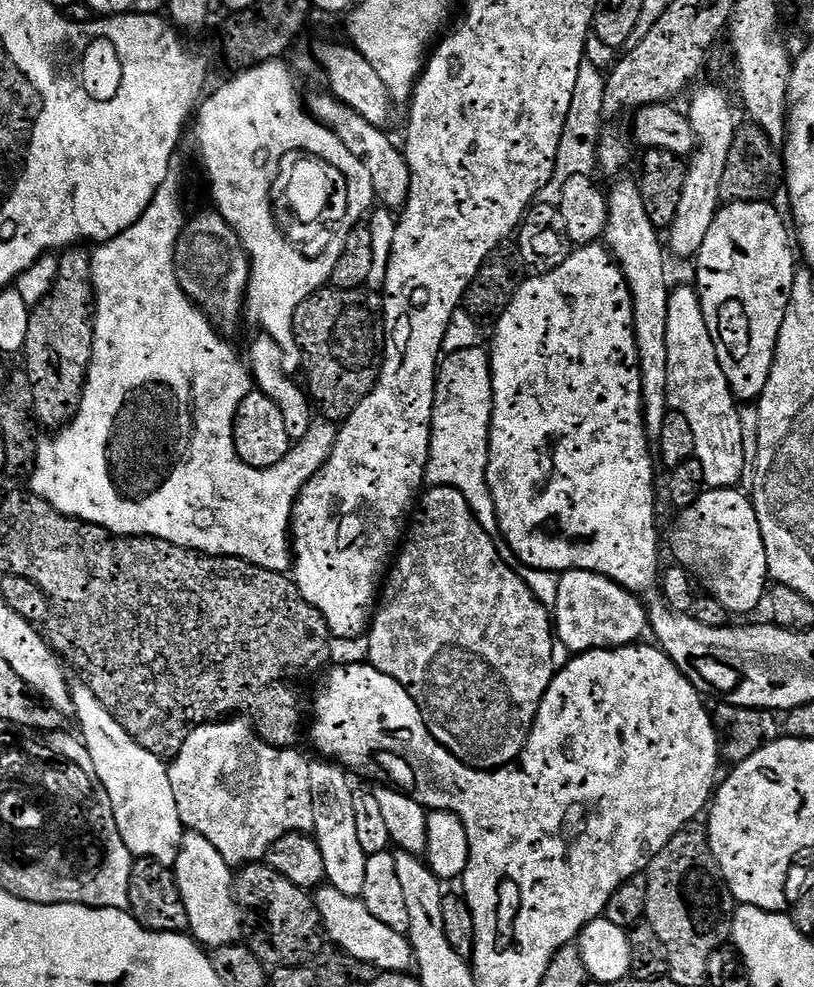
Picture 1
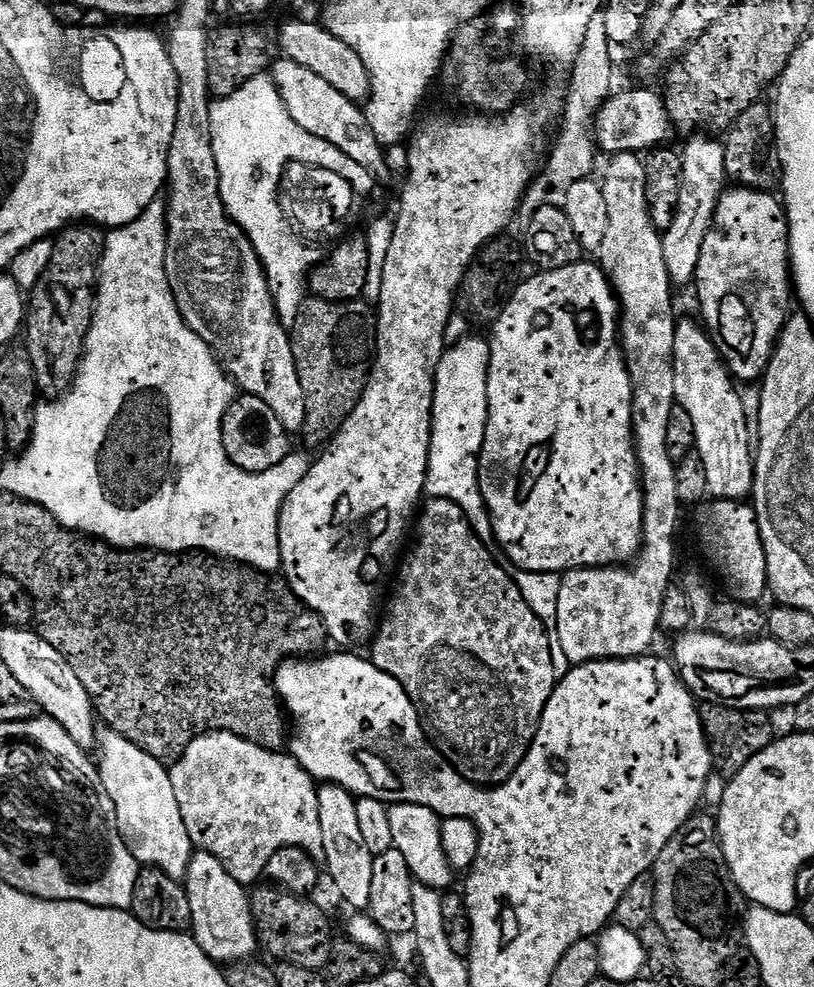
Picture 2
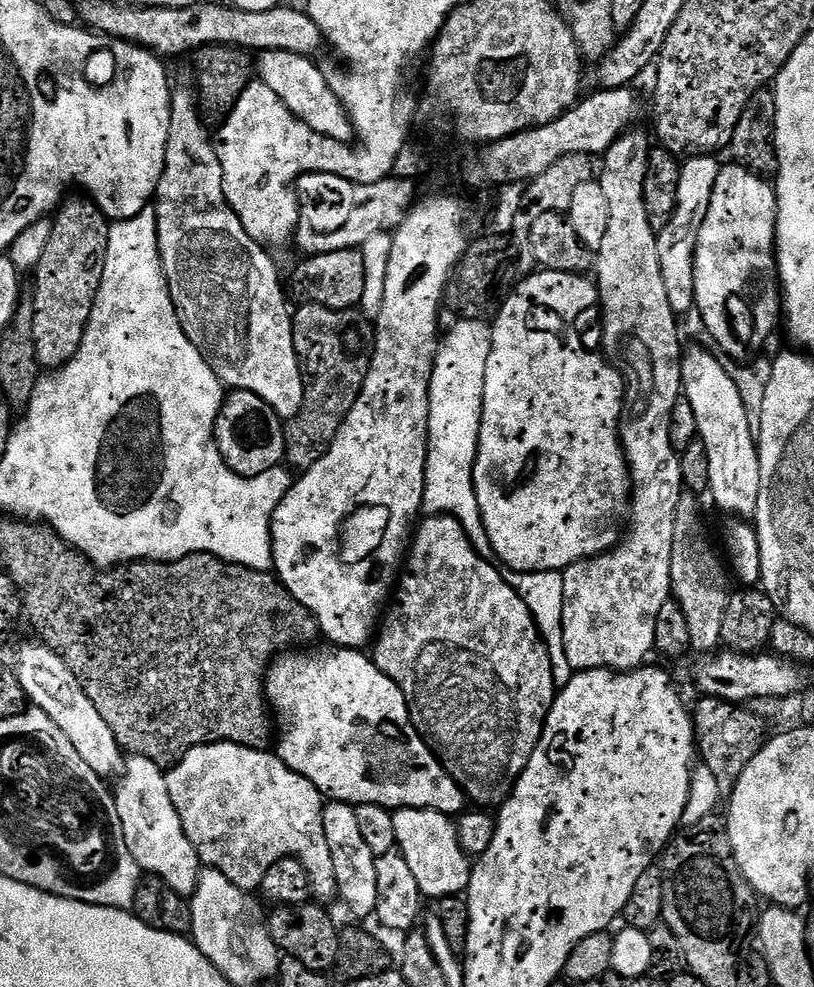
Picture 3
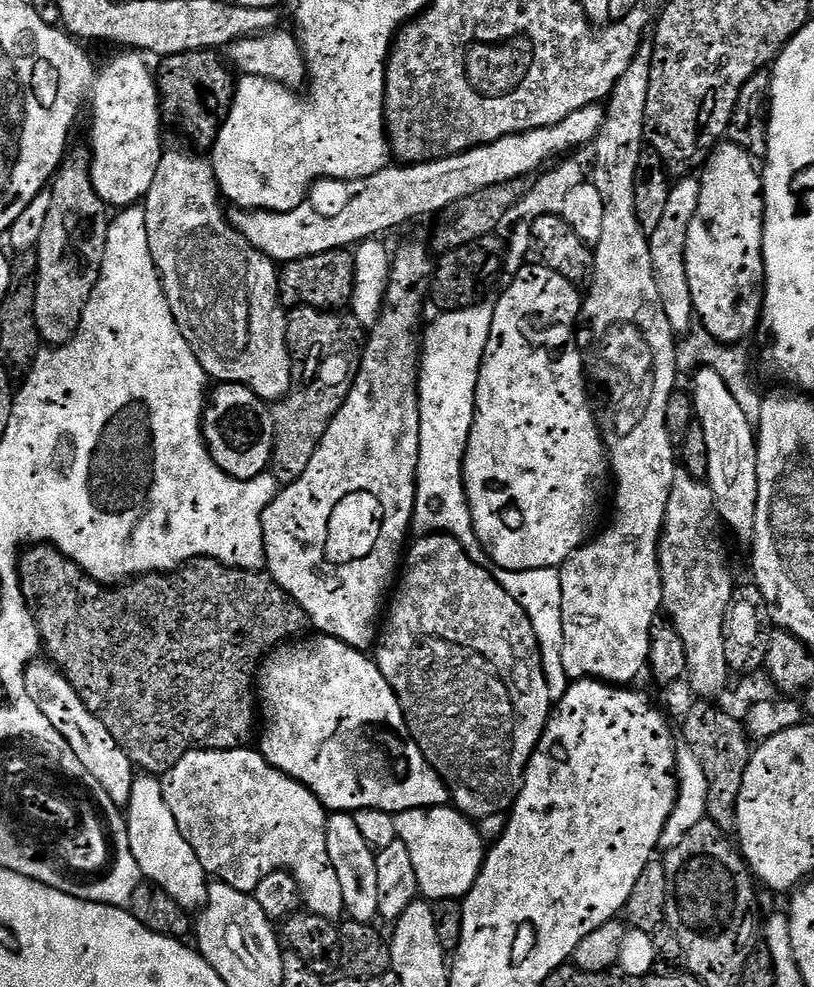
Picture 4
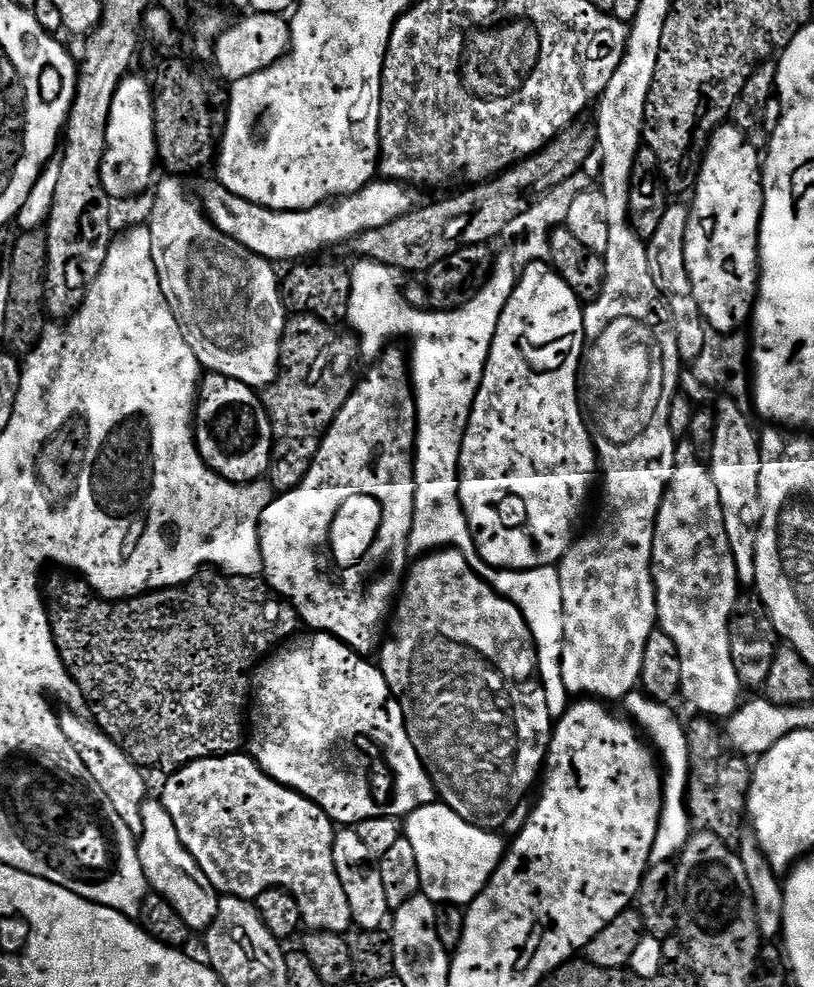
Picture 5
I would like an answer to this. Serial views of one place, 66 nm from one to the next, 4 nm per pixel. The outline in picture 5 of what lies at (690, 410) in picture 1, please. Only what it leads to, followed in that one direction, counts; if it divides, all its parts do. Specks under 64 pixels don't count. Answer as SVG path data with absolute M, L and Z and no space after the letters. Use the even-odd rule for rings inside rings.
M721 399L718 415L716 417L716 433L710 453L710 467L714 486L718 486L718 498L722 498L722 510L726 518L726 534L730 538L730 550L734 554L736 578L741 589L748 590L756 582L756 539L762 522L764 507L758 490L758 470L760 469L760 442L757 429L752 429L752 424L747 420L745 413L736 407L733 400Z

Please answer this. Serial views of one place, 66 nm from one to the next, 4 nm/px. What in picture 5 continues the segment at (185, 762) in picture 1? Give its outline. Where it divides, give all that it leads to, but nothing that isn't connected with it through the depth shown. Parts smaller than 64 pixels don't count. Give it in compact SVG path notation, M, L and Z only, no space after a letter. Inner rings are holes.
M248 754L195 760L165 780L168 781L164 784L162 803L166 814L174 818L174 830L178 830L178 838L182 846L186 846L190 858L198 862L202 874L210 878L210 886L214 886L221 896L237 896L255 902L258 894L268 888L284 888L298 902L305 929L344 934L353 927L350 902L346 890L342 890L338 870L334 870L337 829L319 804L271 780Z

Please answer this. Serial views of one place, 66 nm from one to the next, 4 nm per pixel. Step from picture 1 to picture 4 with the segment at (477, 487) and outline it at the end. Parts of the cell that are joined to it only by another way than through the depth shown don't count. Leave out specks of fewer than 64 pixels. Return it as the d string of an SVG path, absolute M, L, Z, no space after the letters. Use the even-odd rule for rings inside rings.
M481 302L461 312L437 315L437 320L429 328L427 325L423 329L420 357L420 453L416 471L416 505L412 511L412 528L420 534L443 532L446 536L452 536L477 562L483 561L486 553L476 536L466 498L464 455L476 413L476 387L480 367L484 361L486 342L492 329L492 309L491 303Z

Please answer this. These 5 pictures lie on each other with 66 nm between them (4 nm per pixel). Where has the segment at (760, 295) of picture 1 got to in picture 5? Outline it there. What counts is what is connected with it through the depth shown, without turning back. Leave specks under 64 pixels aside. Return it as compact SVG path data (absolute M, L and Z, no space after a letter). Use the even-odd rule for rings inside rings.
M725 122L708 137L708 146L704 150L704 155L700 161L700 172L696 176L696 186L690 196L690 207L688 209L688 225L686 226L686 242L684 243L684 249L686 250L686 274L690 274L690 286L694 290L694 298L698 302L698 310L703 314L707 327L713 332L734 332L741 326L739 324L747 325L752 315L752 309L756 307L756 298L758 295L758 289L760 286L760 216L764 213L764 181L762 179L762 156L758 151L757 145L753 144L749 133L742 131L742 129L736 127L735 123Z

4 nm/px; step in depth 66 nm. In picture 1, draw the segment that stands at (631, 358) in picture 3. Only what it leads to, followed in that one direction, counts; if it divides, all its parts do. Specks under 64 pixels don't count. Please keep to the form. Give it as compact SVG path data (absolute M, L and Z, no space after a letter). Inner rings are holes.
M620 178L615 181L616 184L607 193L608 197L608 231L606 233L606 247L612 254L613 260L619 264L622 274L626 278L628 283L628 289L632 295L632 329L636 331L636 354L638 357L638 363L640 365L640 381L642 382L642 390L644 391L644 427L652 438L658 438L662 434L662 422L666 418L666 414L670 410L668 407L668 395L666 394L666 310L668 309L668 293L670 291L670 283L664 277L664 252L666 256L666 248L662 243L661 233L656 229L654 225L650 222L650 218L646 214L646 206L642 202L642 194L640 193L640 185L635 179L624 180L625 178ZM577 568L559 577L558 598L554 609L554 636L569 653L592 652L596 648L625 648L628 644L637 643L643 637L640 635L648 631L648 609L644 601L633 592L627 592L618 582L602 574Z

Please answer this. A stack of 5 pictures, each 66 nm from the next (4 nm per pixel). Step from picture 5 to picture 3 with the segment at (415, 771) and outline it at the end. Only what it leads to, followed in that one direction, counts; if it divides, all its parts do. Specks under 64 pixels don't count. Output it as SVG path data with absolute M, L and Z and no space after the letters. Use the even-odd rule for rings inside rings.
M324 646L321 652L308 652L312 650L288 650L276 657L268 666L264 682L264 695L271 711L274 713L274 724L277 729L284 728L284 741L280 744L278 755L281 762L290 770L302 774L316 789L321 796L337 804L377 804L389 810L398 808L432 808L436 812L443 812L445 816L452 818L463 813L466 808L464 791L450 778L448 771L440 765L440 759L426 746L426 742L418 734L418 730L412 724L408 713L408 703L402 694L402 690L395 682L377 666L375 659L368 660L363 651L355 648L341 648L339 646Z

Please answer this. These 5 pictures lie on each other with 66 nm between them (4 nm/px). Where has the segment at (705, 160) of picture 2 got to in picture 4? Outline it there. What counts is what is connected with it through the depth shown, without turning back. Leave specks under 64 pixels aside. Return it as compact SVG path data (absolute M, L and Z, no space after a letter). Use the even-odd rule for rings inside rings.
M677 179L670 187L670 198L666 202L662 222L658 222L658 230L651 232L648 237L654 278L658 282L658 294L662 298L662 306L666 310L666 318L670 318L672 331L677 334L690 331L692 320L694 324L690 282L686 278L686 238L690 234L690 222L698 210L699 197L699 179Z

